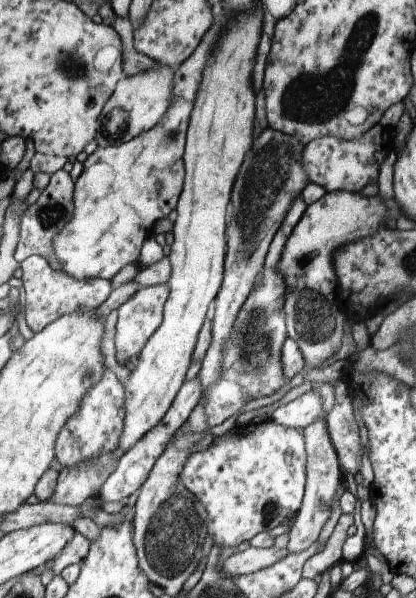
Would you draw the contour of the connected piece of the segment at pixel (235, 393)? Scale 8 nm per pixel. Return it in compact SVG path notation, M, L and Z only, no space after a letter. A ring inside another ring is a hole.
M297 195L270 242L264 262L263 280L256 290L251 291L233 323L224 348L224 369L220 379L208 387L207 394L203 395L208 423L215 431L222 429L227 418L239 412L249 400L271 396L290 381L282 365L282 346L288 338L284 311L288 290L278 266L285 243L305 209L302 195Z

